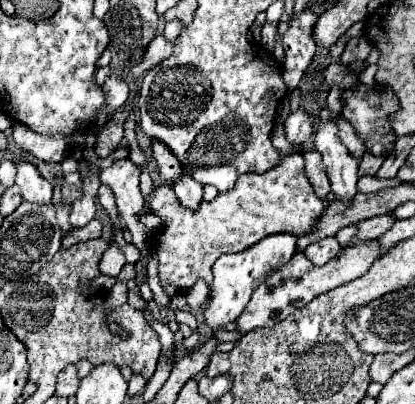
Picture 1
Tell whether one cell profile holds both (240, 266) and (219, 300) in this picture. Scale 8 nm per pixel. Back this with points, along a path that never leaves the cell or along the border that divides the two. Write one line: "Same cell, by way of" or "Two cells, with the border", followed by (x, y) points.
Same cell, by way of (223, 291)

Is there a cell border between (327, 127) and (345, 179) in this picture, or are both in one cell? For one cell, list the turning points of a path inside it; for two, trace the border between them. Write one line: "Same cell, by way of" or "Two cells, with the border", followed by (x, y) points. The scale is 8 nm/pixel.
Same cell, by way of (348, 170)

